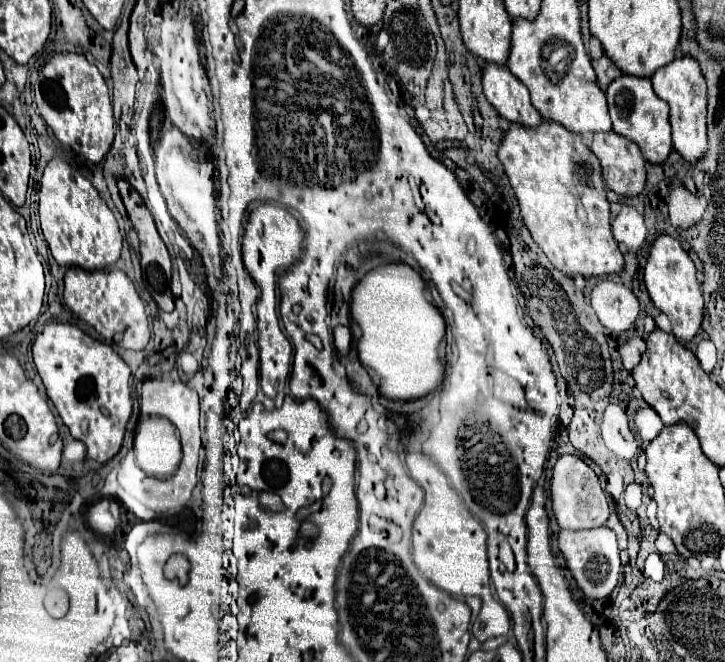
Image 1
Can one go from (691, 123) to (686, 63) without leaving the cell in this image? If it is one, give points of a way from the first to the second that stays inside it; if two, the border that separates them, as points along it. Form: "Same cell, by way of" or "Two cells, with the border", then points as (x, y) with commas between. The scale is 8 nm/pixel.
Same cell, by way of (689, 116), (686, 99), (676, 74)

